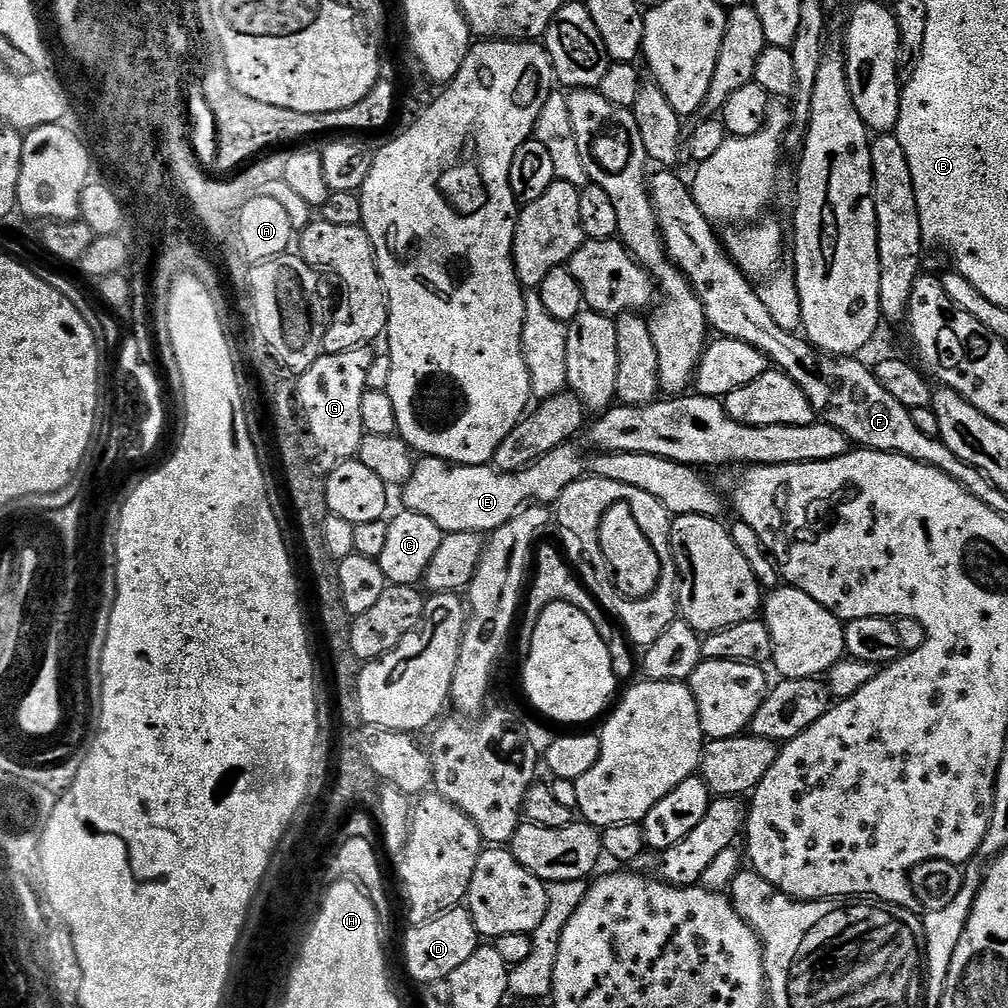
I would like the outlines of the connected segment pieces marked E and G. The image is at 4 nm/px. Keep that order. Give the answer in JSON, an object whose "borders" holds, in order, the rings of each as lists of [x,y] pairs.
{"borders":[[[[566,443],[561,448],[550,450],[518,472],[501,472],[499,468],[486,464],[453,466],[446,460],[425,456],[415,461],[410,478],[402,485],[403,507],[409,512],[430,518],[430,522],[434,522],[434,526],[446,534],[491,534],[533,502],[545,506],[555,505],[562,490],[566,490],[570,482],[585,475],[586,460],[580,457],[578,449],[572,447],[571,443]]],[[[368,346],[342,354],[321,354],[305,372],[299,373],[294,396],[307,435],[320,443],[325,458],[331,462],[350,460],[359,453],[366,434],[362,426],[362,394],[368,388],[366,373],[370,371],[373,355],[373,349]]]]}

